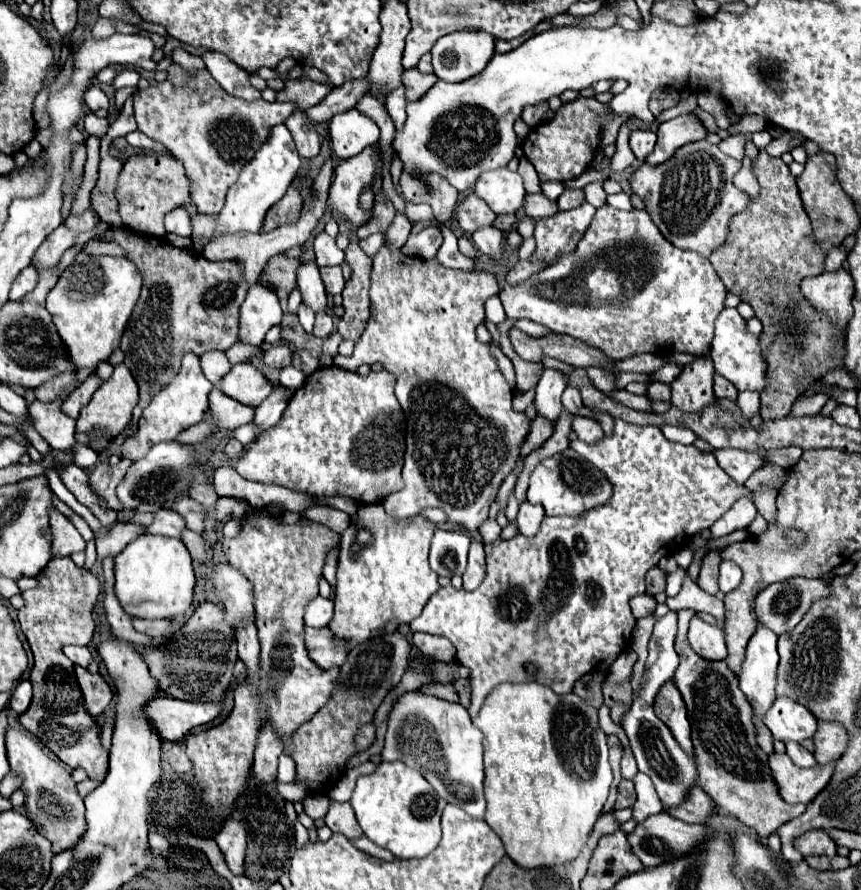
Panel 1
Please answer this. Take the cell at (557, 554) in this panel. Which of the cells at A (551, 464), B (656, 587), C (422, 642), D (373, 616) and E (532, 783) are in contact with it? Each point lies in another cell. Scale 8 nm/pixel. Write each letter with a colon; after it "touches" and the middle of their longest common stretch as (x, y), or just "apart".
A: touches (605, 477)
B: touches (645, 577)
C: touches (440, 636)
D: touches (425, 604)
E: touches (519, 682)

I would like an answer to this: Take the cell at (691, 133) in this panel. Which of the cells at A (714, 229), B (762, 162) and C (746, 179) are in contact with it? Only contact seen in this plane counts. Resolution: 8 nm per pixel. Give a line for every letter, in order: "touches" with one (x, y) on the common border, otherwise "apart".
A: touches (674, 153)
B: apart
C: apart

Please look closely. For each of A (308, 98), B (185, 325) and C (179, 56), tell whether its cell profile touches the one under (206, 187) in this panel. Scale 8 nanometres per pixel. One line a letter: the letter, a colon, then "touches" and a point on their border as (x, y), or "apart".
A: touches (288, 101)
B: touches (134, 112)
C: touches (187, 69)

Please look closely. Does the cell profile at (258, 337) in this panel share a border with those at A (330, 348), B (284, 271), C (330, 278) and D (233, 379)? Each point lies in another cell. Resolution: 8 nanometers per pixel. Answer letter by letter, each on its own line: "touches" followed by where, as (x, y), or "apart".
A: apart
B: touches (275, 293)
C: apart
D: apart

